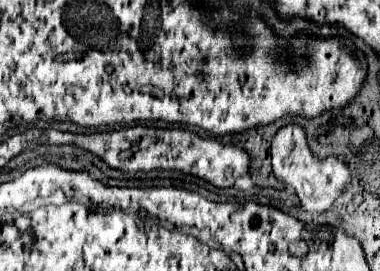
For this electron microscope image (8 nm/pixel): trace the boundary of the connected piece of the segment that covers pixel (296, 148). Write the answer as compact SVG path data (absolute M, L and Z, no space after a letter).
M294 123L282 127L276 133L270 154L274 175L284 185L290 185L296 191L302 207L308 213L324 213L326 209L330 209L330 205L342 195L342 191L346 189L346 185L352 181L348 165L342 159L338 159L338 157L318 159L318 157L312 155L309 150L305 131L302 127L294 125Z

